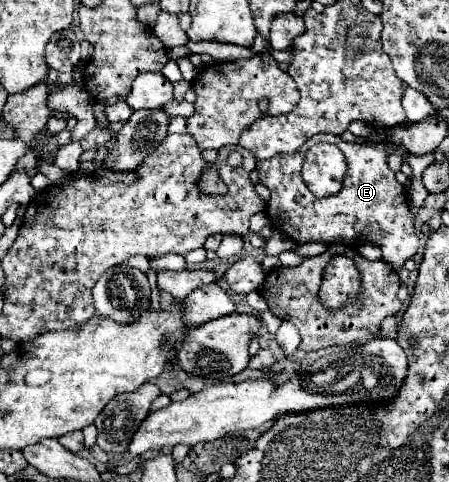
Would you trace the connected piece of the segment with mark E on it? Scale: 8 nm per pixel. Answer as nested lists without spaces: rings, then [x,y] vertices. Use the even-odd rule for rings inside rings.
[[[315,135],[307,139],[301,149],[293,155],[283,153],[267,161],[257,161],[261,173],[261,183],[269,187],[271,199],[267,215],[275,231],[285,233],[297,243],[329,243],[331,239],[345,237],[351,241],[369,241],[383,251],[383,261],[401,269],[407,259],[411,259],[419,249],[419,237],[415,233],[415,215],[409,209],[405,189],[397,183],[395,173],[387,165],[389,151],[379,145],[359,145],[345,143],[337,135]],[[333,143],[337,145],[347,159],[347,175],[343,189],[327,199],[315,197],[301,179],[303,155],[311,145]]]

